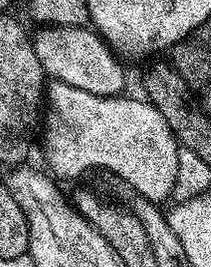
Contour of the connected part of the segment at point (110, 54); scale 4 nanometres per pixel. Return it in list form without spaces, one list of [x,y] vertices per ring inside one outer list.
[[[49,27],[35,33],[34,43],[38,58],[49,77],[66,82],[68,86],[78,86],[78,90],[86,90],[86,94],[119,96],[125,91],[121,59],[108,47],[104,37],[91,27]]]

